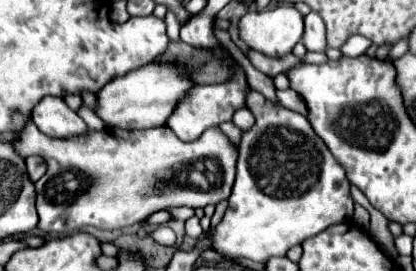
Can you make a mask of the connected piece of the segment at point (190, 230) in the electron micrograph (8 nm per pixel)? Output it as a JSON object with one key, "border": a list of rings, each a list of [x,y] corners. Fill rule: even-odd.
{"border":[[[196,216],[191,217],[188,221],[185,222],[185,235],[187,234],[195,239],[198,239],[202,234],[203,229],[200,225],[200,219]]]}

